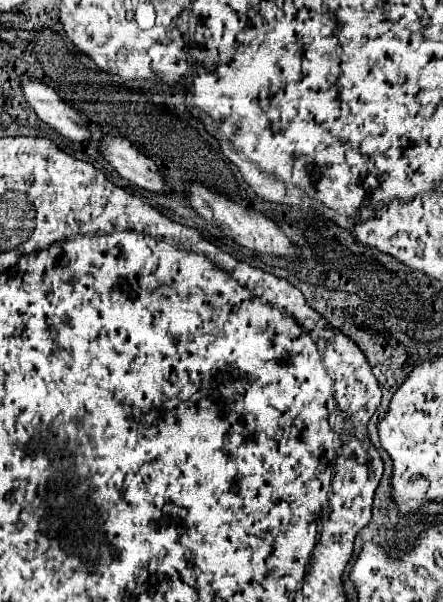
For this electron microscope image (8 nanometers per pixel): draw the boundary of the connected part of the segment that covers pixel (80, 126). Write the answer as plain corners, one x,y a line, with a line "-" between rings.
25,73
19,75
19,83
25,95
25,101
35,109
39,119
43,119
49,127
59,131
63,137
71,141
87,141
89,129
79,113
67,105
53,87
45,85
43,81
31,79

